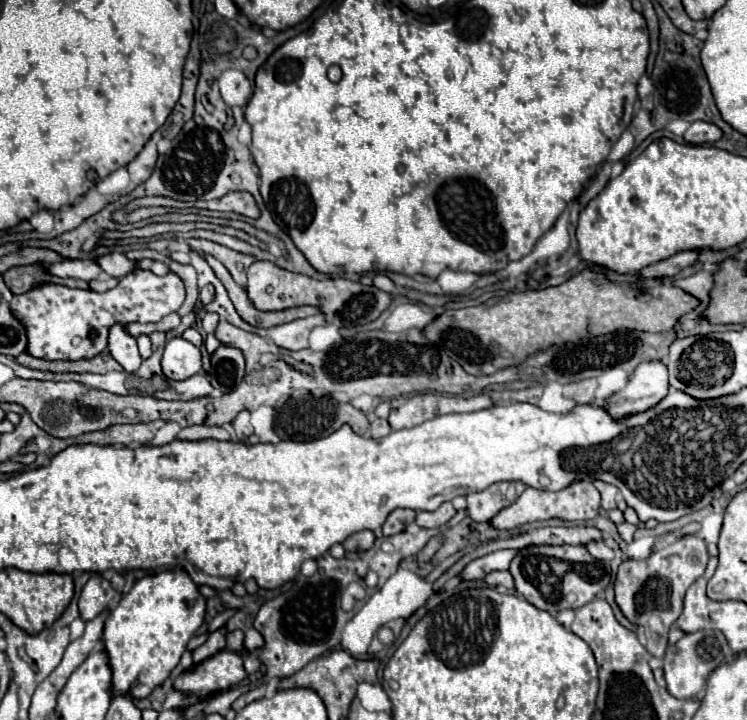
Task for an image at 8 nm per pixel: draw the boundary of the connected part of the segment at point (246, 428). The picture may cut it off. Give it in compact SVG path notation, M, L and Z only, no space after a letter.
M242 410L232 424L234 424L234 430L236 430L238 440L244 440L246 436L250 436L254 432L254 428L250 424L250 412L248 410Z

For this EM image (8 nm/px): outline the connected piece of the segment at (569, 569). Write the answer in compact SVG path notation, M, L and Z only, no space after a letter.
M532 546L522 550L510 564L510 572L516 582L516 590L534 606L548 610L556 616L566 608L580 608L592 602L610 584L610 562L602 562L590 556L584 546Z

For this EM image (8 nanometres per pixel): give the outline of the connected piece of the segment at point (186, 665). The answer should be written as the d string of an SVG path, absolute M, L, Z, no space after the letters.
M186 650L183 653L180 659L180 662L178 663L176 668L174 668L174 670L171 672L170 678L174 680L176 676L179 676L182 672L189 670L190 668L193 667L193 665L194 663L193 663L193 658L192 658L192 652Z

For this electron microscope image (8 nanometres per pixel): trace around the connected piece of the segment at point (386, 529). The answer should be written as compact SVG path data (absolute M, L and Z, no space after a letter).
M396 508L394 512L390 512L390 516L386 518L384 526L382 526L382 532L384 536L394 536L398 532L402 532L408 524L412 524L416 518L416 512L414 510L404 510L404 508Z

